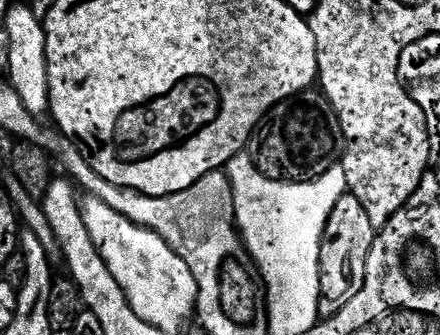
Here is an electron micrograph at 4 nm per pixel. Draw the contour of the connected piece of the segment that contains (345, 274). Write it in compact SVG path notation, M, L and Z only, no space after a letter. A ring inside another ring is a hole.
M346 193L335 201L335 209L331 209L331 217L327 217L325 232L321 238L321 276L319 277L318 316L330 319L363 289L363 281L367 273L367 257L371 253L373 238L377 236L378 228L371 225L371 217L367 217L367 209L355 196Z

